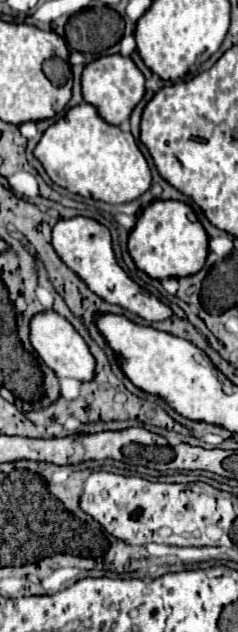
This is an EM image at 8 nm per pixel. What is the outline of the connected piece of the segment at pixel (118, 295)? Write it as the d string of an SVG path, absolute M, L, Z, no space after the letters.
M76 216L70 220L60 220L54 230L52 230L52 246L56 250L56 254L62 258L62 262L74 270L84 282L86 286L98 294L100 298L104 298L110 304L118 304L122 308L126 308L132 314L138 314L144 320L150 322L158 322L158 320L166 320L172 316L172 310L162 304L156 296L144 292L134 280L128 278L128 274L118 266L114 250L112 250L112 238L110 238L110 230L106 226L102 226L100 222L92 220L92 218L84 218L84 216Z

